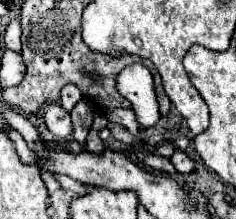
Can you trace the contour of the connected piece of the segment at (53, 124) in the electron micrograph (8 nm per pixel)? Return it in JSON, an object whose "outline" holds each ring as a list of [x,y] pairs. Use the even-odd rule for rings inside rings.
{"outline":[[[50,102],[48,106],[44,106],[44,122],[48,126],[48,130],[60,138],[60,140],[70,140],[72,136],[72,122],[70,122],[70,114],[58,104],[58,102]]]}

